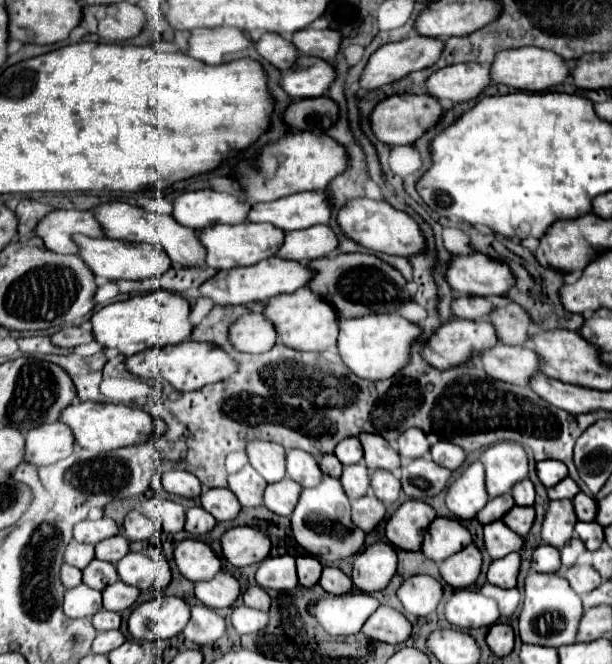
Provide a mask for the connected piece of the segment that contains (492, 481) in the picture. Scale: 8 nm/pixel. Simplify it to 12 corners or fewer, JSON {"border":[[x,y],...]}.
{"border":[[495,444],[479,460],[491,498],[527,478],[519,444]]}

